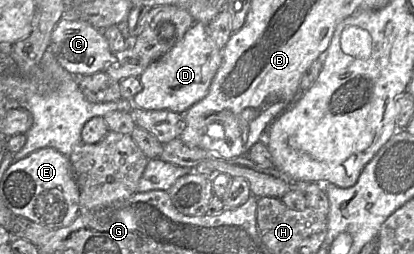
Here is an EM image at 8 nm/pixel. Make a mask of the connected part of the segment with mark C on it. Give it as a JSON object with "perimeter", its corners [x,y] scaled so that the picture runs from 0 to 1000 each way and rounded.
{"perimeter":[[[152,67],[128,114],[121,185],[140,248],[179,299],[249,280],[275,224],[246,118],[215,91],[162,67]]]}

